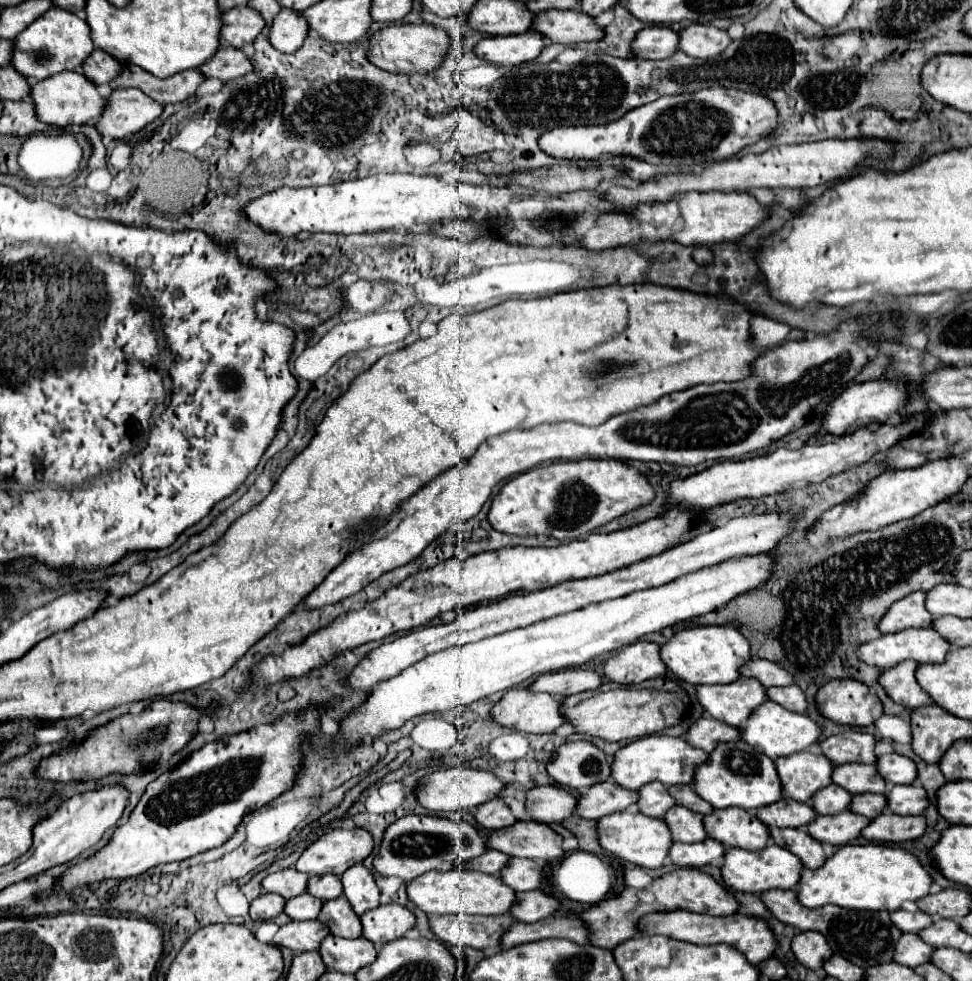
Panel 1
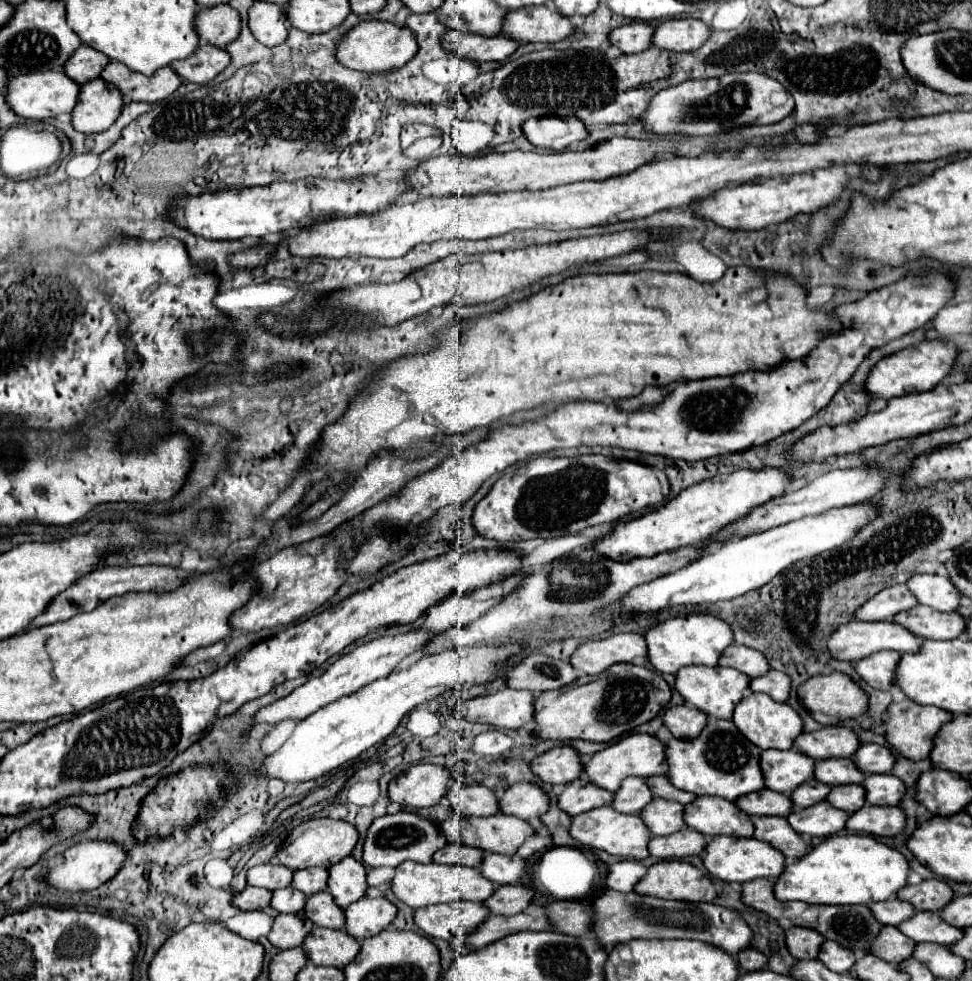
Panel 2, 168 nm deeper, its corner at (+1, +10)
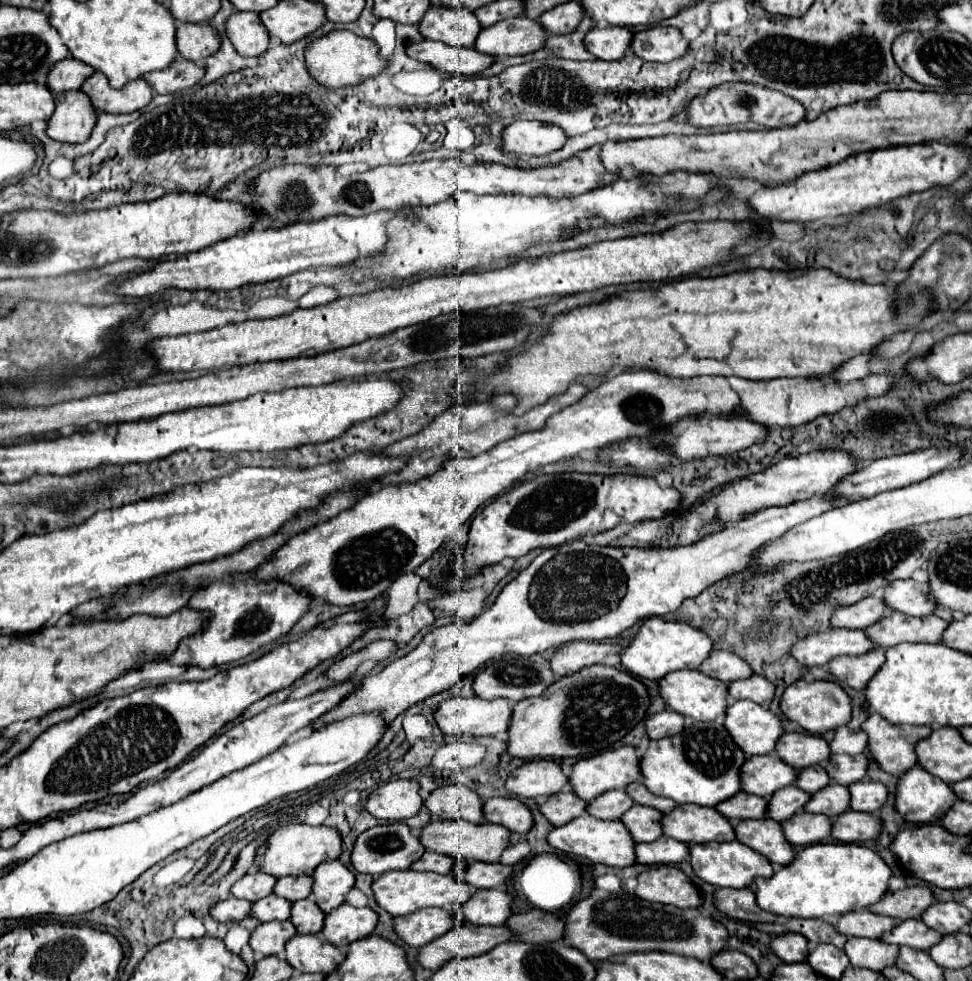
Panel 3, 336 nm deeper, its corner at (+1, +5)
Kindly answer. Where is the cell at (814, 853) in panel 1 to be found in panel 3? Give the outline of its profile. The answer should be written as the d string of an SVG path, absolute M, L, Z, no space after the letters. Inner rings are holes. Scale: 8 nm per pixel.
M769 818L741 820L735 824L735 840L763 854L771 864L785 866L793 860L793 846L785 840L781 824Z

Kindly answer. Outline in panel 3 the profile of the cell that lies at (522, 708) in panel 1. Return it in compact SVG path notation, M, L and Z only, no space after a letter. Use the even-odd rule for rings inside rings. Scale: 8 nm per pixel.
M447 698L435 710L435 722L445 736L493 736L507 732L511 720L511 704L507 700Z

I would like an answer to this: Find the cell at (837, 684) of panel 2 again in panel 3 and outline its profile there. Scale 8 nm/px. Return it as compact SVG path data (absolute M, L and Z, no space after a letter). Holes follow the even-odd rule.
M797 680L785 688L779 706L787 720L799 724L809 734L819 734L819 736L823 736L825 732L835 730L839 726L845 726L851 720L851 700L837 682Z

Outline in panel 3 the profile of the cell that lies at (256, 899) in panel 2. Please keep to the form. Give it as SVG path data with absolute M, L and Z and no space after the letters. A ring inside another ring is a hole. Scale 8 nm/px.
M227 898L223 902L217 902L209 914L213 920L223 922L223 924L231 924L231 922L239 922L245 916L249 916L251 912L251 902L247 900L237 900L237 898Z

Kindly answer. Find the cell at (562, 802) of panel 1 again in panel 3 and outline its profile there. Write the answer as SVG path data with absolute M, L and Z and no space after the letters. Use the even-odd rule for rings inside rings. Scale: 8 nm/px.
M489 798L483 804L483 822L501 824L515 834L527 834L533 826L533 816L517 798Z

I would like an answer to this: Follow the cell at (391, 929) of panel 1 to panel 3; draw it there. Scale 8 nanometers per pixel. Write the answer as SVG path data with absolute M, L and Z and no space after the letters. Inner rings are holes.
M352 888L339 908L325 916L323 938L337 948L347 948L347 944L365 938L377 926L377 914L368 906L367 896L357 888Z

